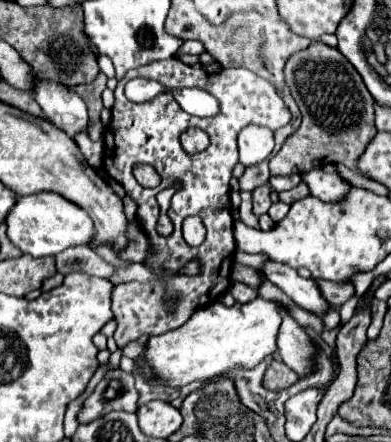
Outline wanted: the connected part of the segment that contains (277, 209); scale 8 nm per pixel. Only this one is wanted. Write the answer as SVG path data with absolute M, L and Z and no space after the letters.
M276 202L276 204L272 204L272 206L270 206L268 214L270 214L270 218L272 218L274 222L280 222L280 220L288 214L288 210L290 210L290 206L288 206L288 204L284 204L284 202Z

